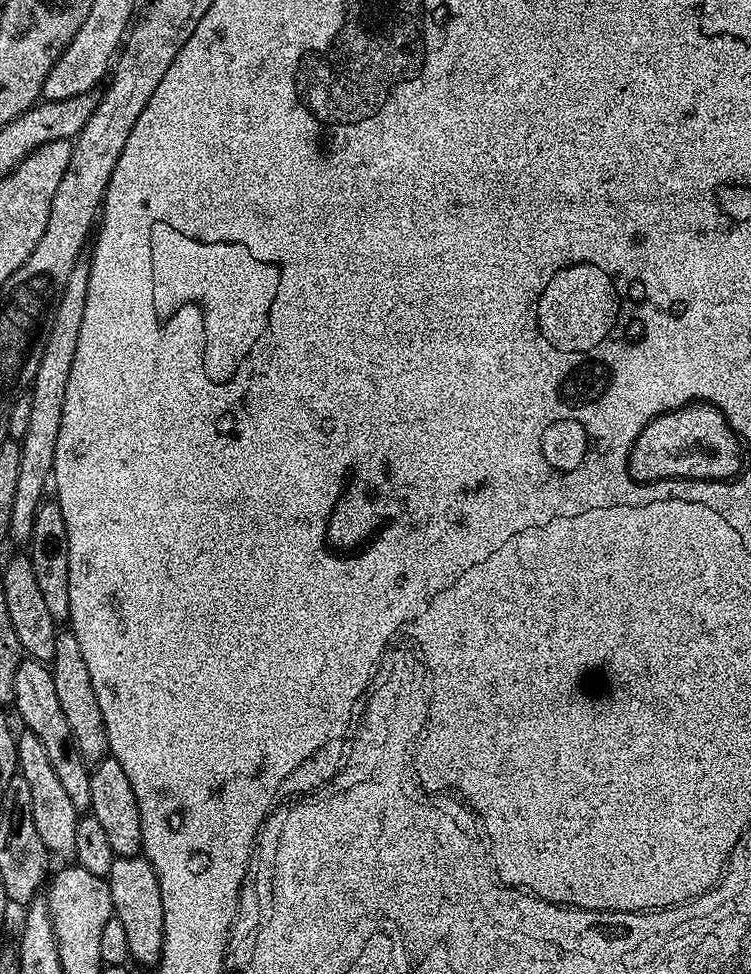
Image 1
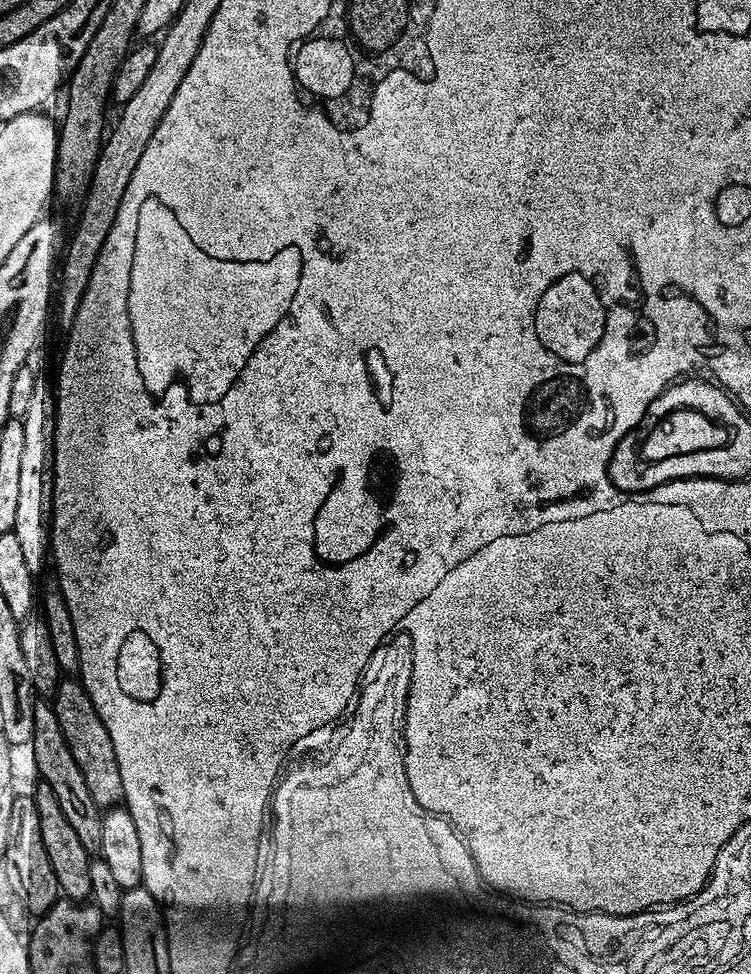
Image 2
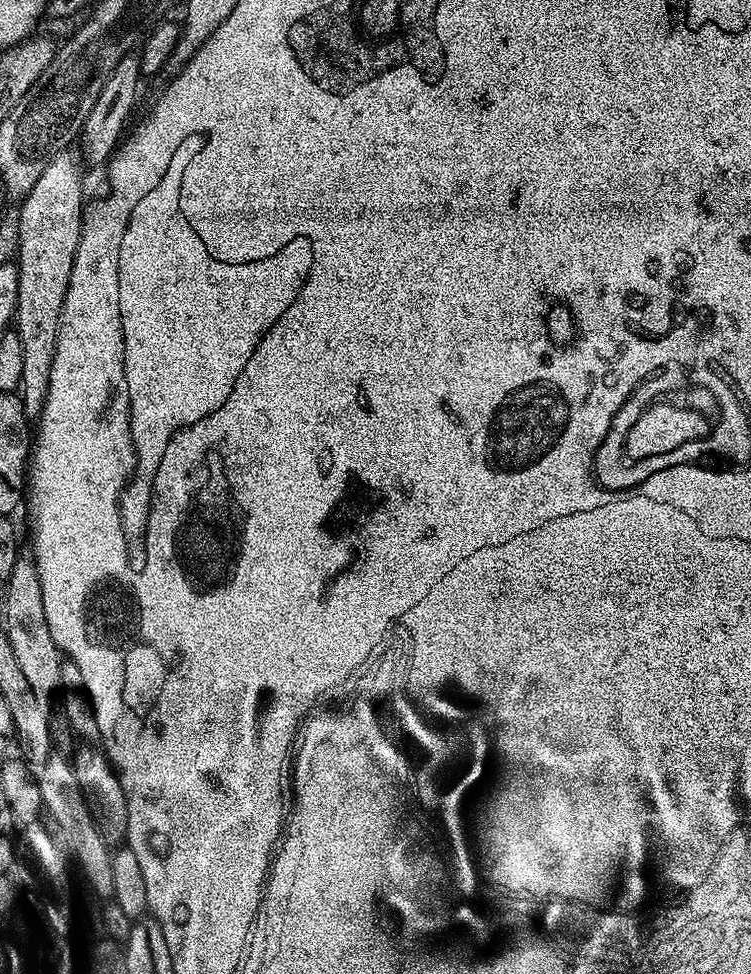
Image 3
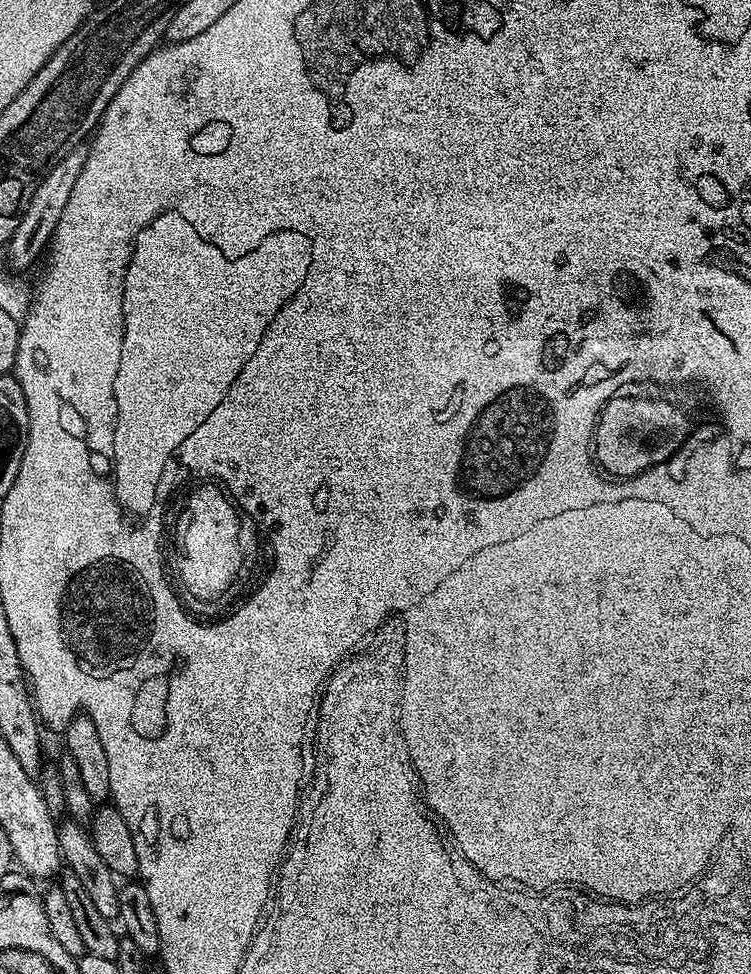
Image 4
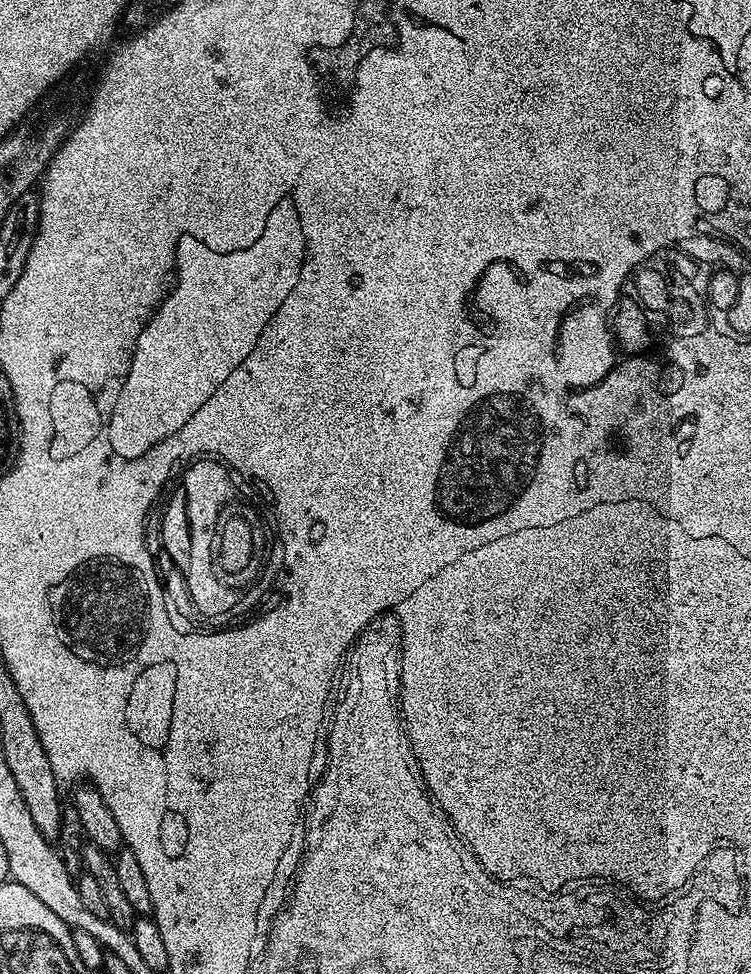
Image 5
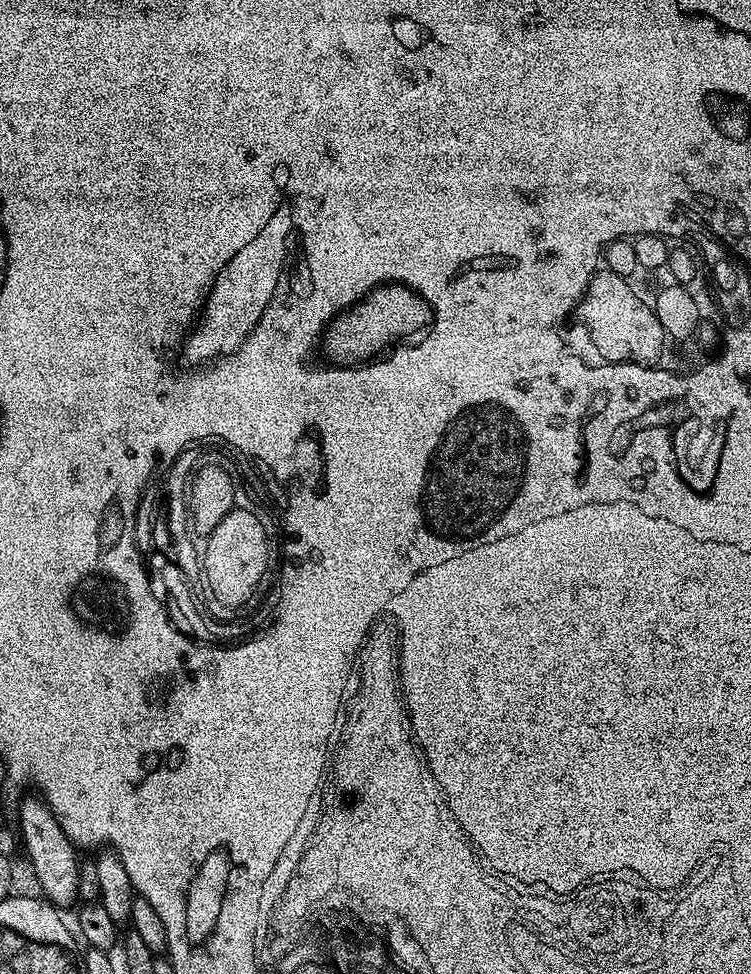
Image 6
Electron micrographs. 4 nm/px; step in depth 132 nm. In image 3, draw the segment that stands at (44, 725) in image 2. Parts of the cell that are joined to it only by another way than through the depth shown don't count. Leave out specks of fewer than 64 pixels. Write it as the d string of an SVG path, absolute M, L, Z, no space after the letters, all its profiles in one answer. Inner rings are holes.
M56 750L53 751L51 756L46 758L44 762L39 764L38 766L38 771L35 773L36 777L36 785L38 786L38 790L40 791L40 802L43 808L43 811L52 818L53 822L57 824L58 827L60 827L60 832L59 835L62 837L64 835L64 840L66 843L68 843L68 848L70 851L72 851L72 856L74 859L76 859L76 864L78 867L80 867L80 872L79 875L82 877L83 883L87 884L89 888L92 889L93 893L97 897L103 898L108 898L111 897L112 891L114 890L114 866L112 865L112 854L113 854L113 849L110 847L109 844L107 844L104 839L102 838L102 834L98 834L98 830L94 826L94 818L90 814L90 806L86 806L86 798L82 798L82 786L78 786L78 778L76 777L76 771L72 769L72 763L69 760L69 757L65 755L63 751Z

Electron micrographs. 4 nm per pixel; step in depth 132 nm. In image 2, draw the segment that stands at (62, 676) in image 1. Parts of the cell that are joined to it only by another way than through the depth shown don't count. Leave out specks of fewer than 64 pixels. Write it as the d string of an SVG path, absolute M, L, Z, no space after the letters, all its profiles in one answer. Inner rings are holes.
M76 678L61 679L56 685L51 706L58 714L58 726L62 726L62 734L66 734L66 746L70 746L70 754L74 754L78 770L82 770L82 778L86 778L90 798L94 798L94 802L104 810L119 805L123 801L124 791L118 758L114 754L114 742L110 742L106 722L98 718L98 710L94 710L94 702L90 702L90 694L84 689L83 683Z

